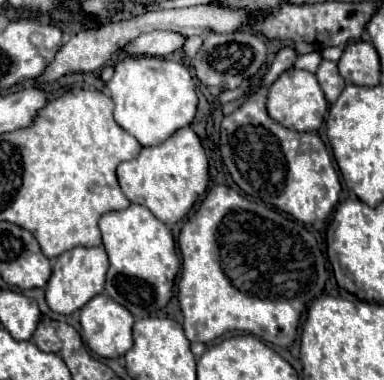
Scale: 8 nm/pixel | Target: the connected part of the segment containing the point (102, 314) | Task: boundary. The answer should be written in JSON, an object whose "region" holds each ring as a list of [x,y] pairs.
{"region":[[[97,294],[81,308],[81,338],[101,358],[123,356],[131,344],[133,316],[115,300]]]}

